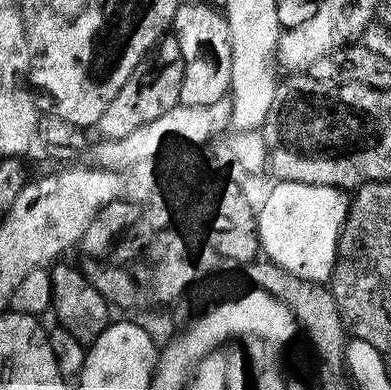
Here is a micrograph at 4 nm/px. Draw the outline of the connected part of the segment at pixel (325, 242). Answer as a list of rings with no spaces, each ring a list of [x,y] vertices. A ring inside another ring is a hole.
[[[293,180],[273,183],[270,198],[261,204],[256,212],[256,233],[260,239],[261,253],[282,270],[286,270],[298,278],[309,280],[315,284],[331,281],[338,238],[344,225],[344,219],[348,217],[349,203],[349,193],[339,188],[294,182]]]

